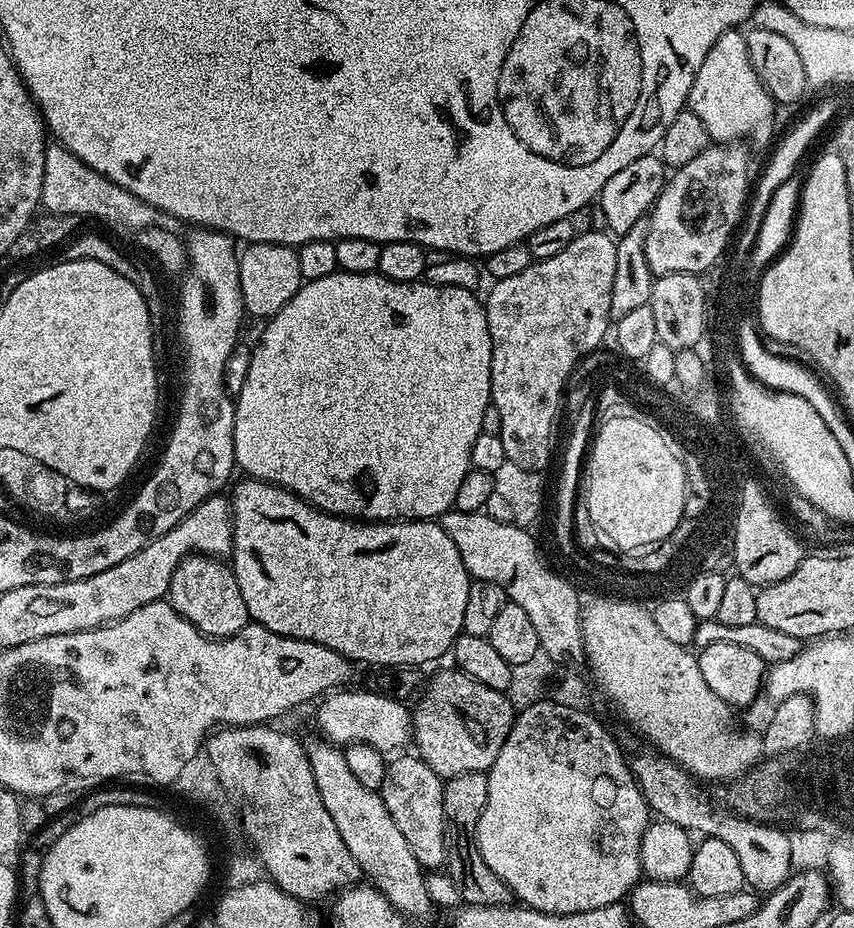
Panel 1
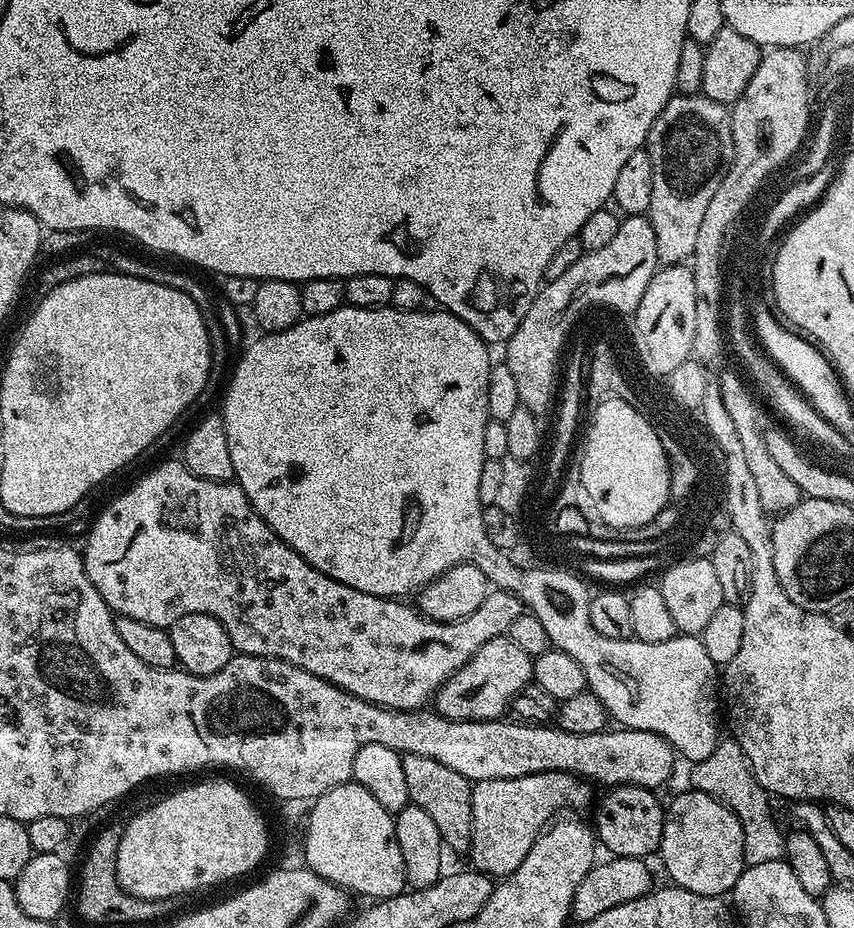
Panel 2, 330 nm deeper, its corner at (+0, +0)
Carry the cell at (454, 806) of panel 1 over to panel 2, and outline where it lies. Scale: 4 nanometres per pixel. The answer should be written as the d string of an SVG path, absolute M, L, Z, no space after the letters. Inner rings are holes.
M403 754L402 771L406 774L406 790L411 803L416 804L438 826L438 834L444 840L445 849L467 853L472 846L472 785L458 770L425 758L422 754Z

